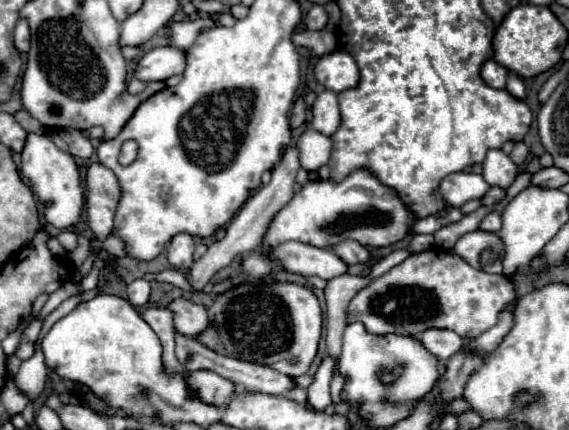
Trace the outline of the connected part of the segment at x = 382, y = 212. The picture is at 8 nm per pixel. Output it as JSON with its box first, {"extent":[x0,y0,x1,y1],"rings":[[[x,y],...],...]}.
{"extent":[241,167,417,279],"rings":[[[361,167],[361,169],[355,169],[353,173],[349,173],[343,181],[335,183],[333,179],[313,179],[313,181],[307,181],[301,191],[297,191],[293,195],[293,199],[281,209],[275,213],[275,217],[271,219],[265,235],[263,235],[263,241],[259,243],[257,249],[253,249],[245,259],[241,259],[241,269],[253,277],[253,279],[265,279],[269,277],[273,271],[277,269],[283,269],[279,265],[279,261],[273,257],[273,255],[267,255],[263,249],[265,247],[279,247],[281,243],[285,241],[299,241],[299,243],[307,243],[307,245],[313,245],[313,247],[321,247],[321,249],[331,249],[335,247],[337,243],[341,241],[347,241],[347,239],[355,239],[359,241],[361,245],[365,247],[389,247],[401,239],[405,239],[413,227],[413,223],[417,221],[415,213],[401,201],[401,197],[397,195],[395,189],[383,185],[369,169]]]}

